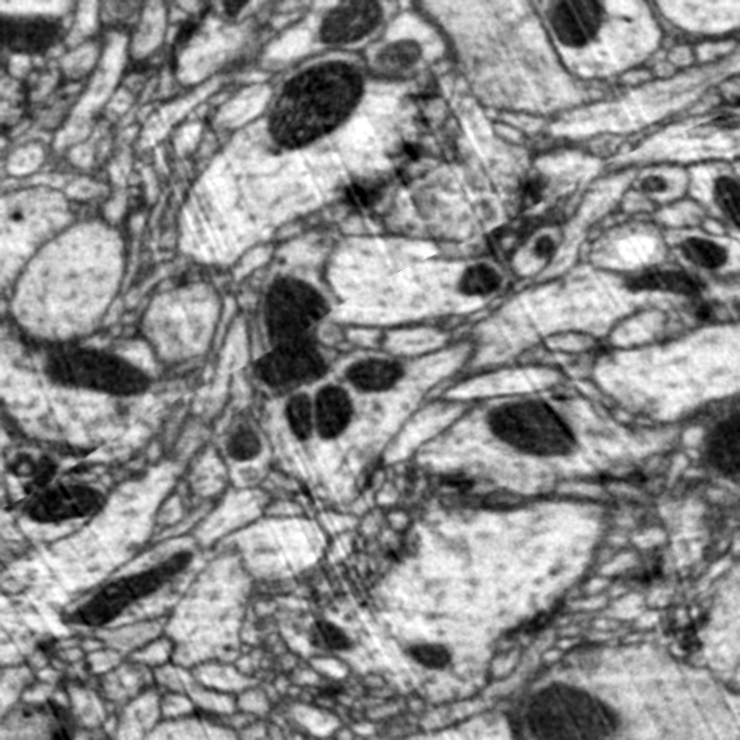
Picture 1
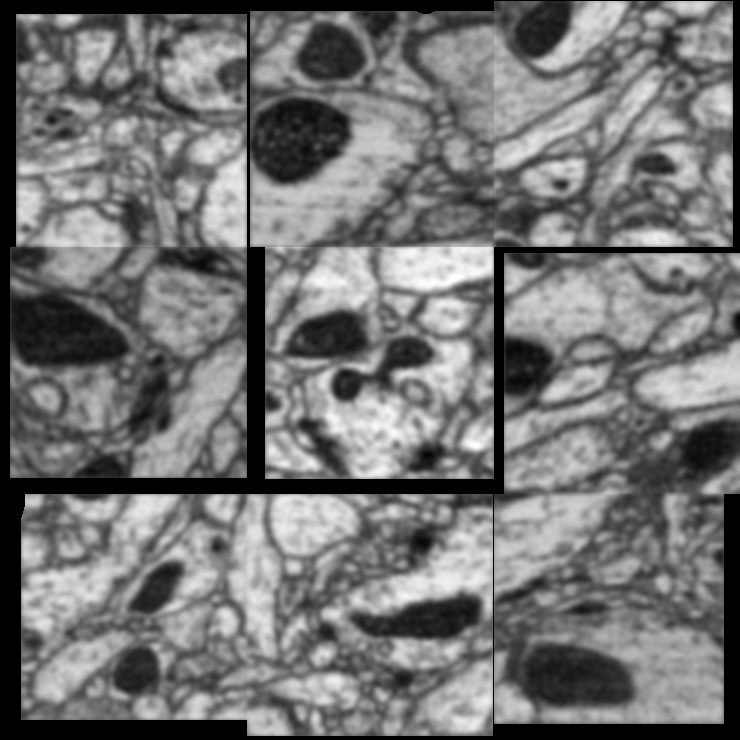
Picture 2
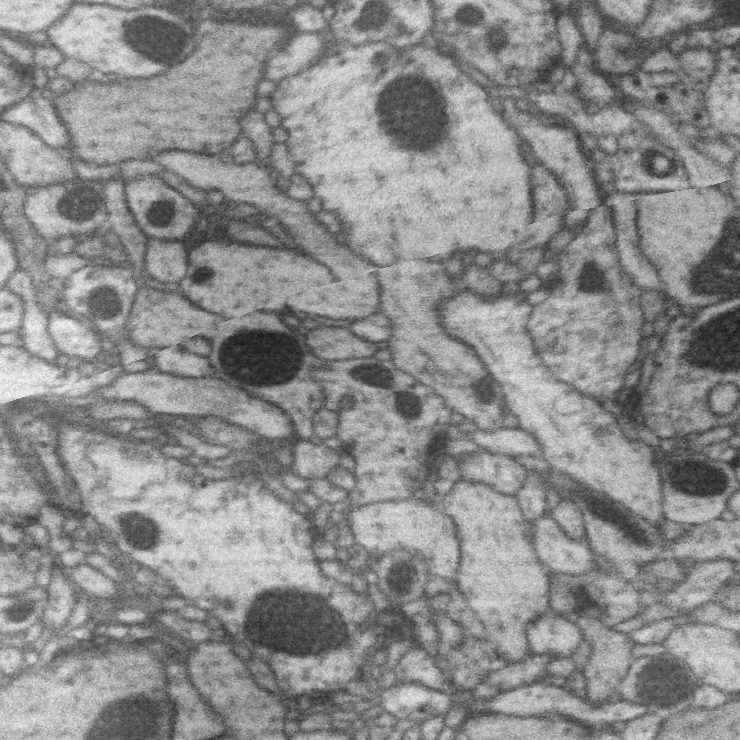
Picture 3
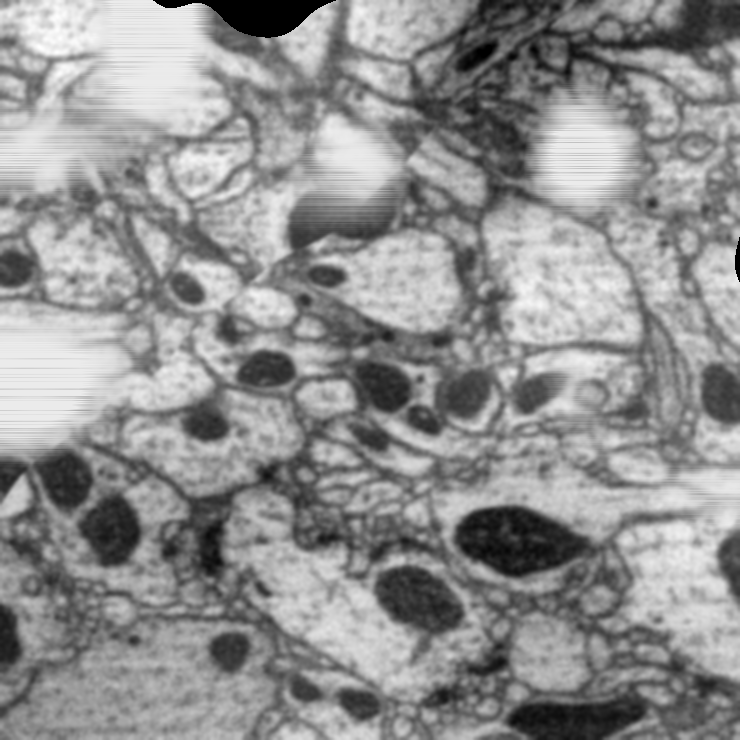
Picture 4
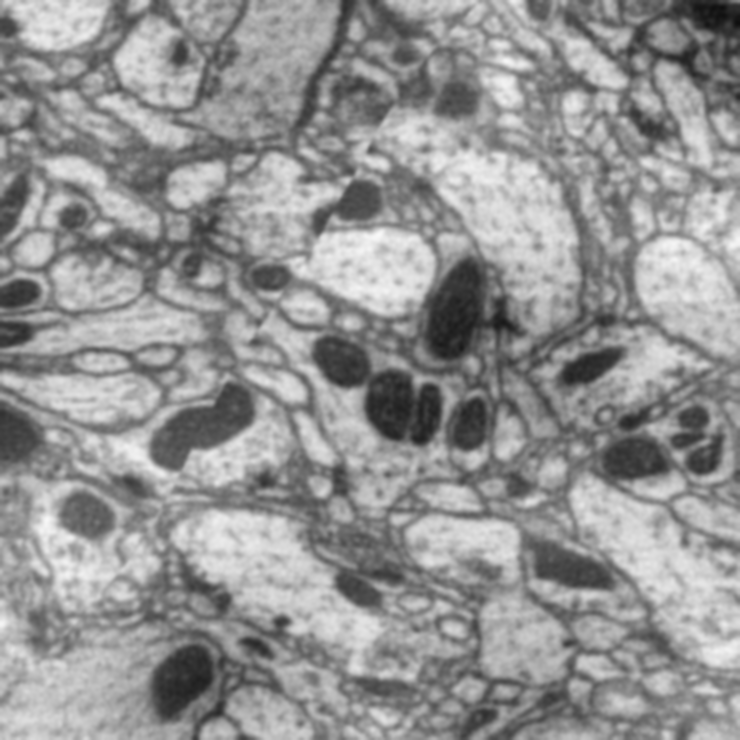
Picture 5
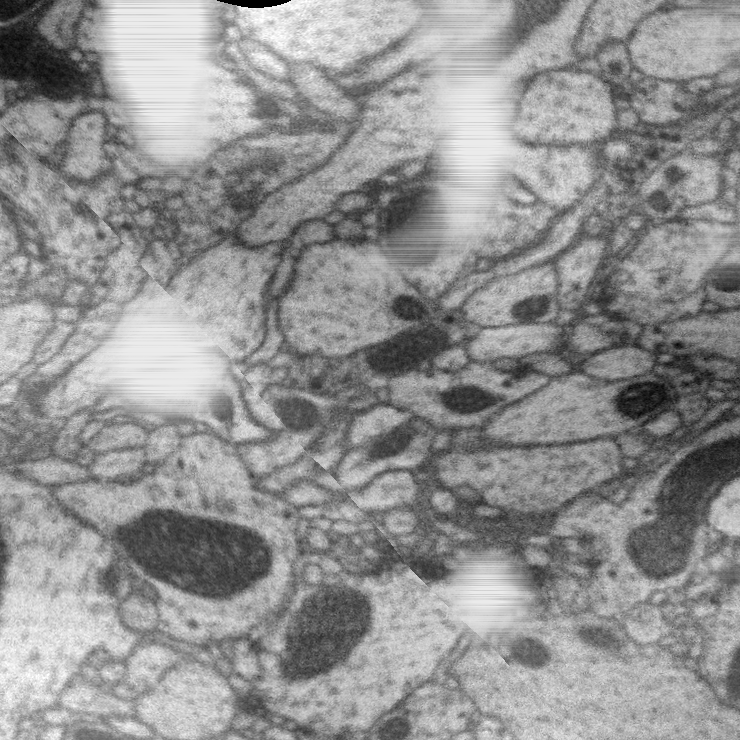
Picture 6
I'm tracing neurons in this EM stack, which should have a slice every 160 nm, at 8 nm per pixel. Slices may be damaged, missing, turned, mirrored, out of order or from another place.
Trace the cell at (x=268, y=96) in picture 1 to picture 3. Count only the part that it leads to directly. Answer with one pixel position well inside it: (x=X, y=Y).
(x=561, y=150)

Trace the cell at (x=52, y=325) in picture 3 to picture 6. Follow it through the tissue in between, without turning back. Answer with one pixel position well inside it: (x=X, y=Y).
(x=619, y=363)

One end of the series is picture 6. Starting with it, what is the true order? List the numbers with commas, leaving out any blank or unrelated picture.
6, 4, 5, 1, 2, 3

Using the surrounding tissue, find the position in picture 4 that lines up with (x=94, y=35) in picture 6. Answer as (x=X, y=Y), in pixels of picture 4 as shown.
(x=632, y=6)

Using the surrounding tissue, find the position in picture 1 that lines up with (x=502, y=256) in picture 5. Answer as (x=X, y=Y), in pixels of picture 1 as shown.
(x=242, y=249)

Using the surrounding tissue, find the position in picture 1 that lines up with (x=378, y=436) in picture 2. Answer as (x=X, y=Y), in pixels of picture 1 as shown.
(x=336, y=458)

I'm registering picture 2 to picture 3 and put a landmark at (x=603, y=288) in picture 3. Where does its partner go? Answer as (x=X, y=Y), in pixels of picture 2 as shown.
(x=171, y=270)

